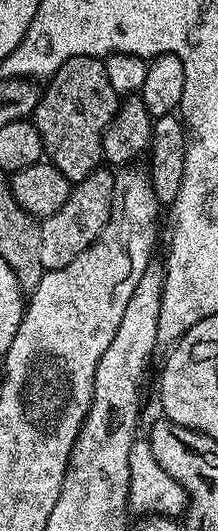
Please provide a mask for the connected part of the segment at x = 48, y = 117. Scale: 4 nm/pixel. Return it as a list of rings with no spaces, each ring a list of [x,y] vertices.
[[[77,56],[61,64],[46,86],[33,121],[41,136],[44,155],[74,184],[100,169],[104,161],[103,134],[115,119],[121,95],[109,84],[106,61],[89,56]]]

